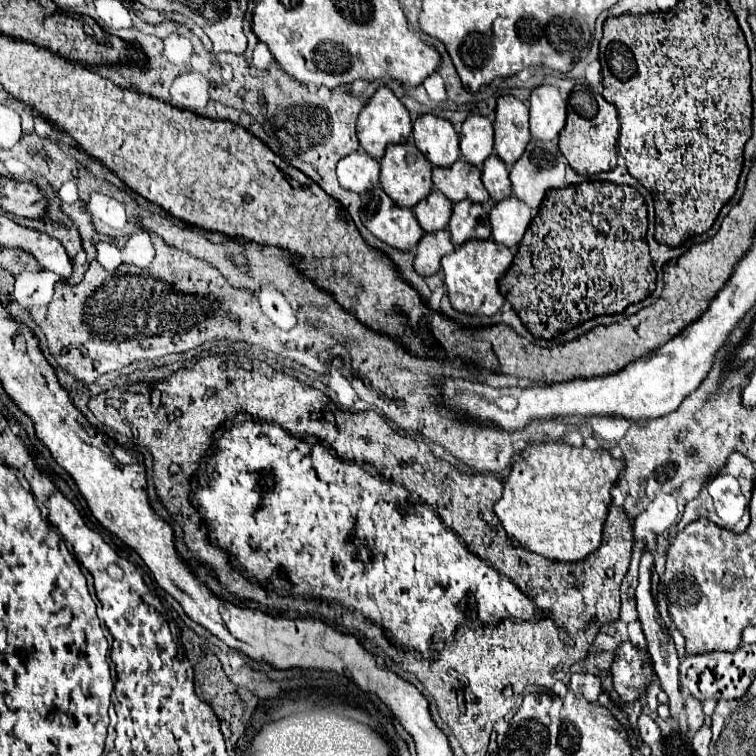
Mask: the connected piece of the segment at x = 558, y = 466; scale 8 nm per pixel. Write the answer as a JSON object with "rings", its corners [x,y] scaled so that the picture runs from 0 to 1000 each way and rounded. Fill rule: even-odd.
{"rings":[[[747,585],[700,587],[679,611],[655,677],[679,720],[726,741],[766,743],[795,722],[808,646],[824,616],[824,606],[811,606],[798,593],[758,593]]]}

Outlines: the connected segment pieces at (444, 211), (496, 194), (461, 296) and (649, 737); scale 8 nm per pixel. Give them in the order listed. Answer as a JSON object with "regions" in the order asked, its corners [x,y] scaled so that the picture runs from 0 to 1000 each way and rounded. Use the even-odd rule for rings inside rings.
{"regions":[[[[578,249],[549,272],[549,286],[562,307],[586,304],[597,288],[599,267]]],[[[649,204],[639,217],[639,243],[655,267],[676,259],[673,225],[657,204]]],[[[620,317],[602,328],[594,339],[583,344],[583,354],[589,360],[589,378],[597,397],[597,405],[607,413],[623,418],[652,418],[668,399],[660,389],[660,368],[676,352],[679,336],[671,325],[647,317]]],[[[858,944],[845,947],[845,971],[848,971],[848,976],[851,976],[851,981],[856,987],[861,987],[864,981],[869,981],[874,976],[874,966],[872,966],[869,955]]]]}

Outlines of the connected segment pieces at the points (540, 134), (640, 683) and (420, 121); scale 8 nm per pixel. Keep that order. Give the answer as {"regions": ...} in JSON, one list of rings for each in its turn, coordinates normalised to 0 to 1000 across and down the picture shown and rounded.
{"regions":[[[[716,111],[700,127],[700,167],[702,180],[716,185],[734,185],[747,167],[747,132],[737,114]]],[[[837,852],[821,854],[808,881],[811,905],[824,929],[840,929],[861,902],[861,886],[853,881],[853,868]]],[[[560,151],[549,159],[546,185],[573,220],[597,220],[607,209],[607,180],[599,164],[575,151]]]]}

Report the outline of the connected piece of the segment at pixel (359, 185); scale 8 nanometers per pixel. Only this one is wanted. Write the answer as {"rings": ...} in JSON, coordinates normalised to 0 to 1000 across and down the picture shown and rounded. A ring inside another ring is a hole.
{"rings":[[[472,198],[446,217],[446,235],[456,251],[464,254],[483,254],[491,251],[501,238],[501,214],[491,209],[485,201]]]}

